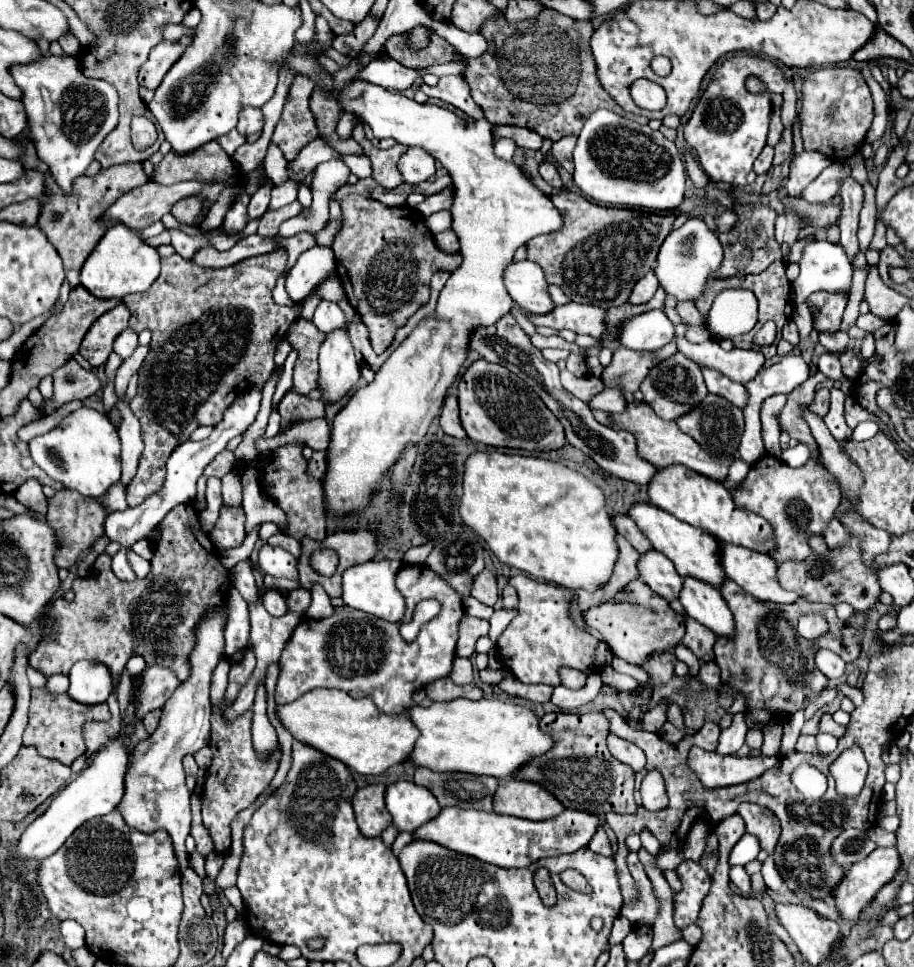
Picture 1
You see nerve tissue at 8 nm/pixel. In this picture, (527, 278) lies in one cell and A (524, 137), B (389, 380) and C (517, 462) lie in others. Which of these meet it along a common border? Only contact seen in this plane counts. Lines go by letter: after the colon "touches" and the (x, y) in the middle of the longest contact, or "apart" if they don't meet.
A: apart
B: touches (504, 283)
C: apart

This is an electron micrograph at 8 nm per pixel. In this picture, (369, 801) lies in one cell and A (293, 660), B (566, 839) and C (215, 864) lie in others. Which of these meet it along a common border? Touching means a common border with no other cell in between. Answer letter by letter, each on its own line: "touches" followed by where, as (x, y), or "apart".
A: apart
B: apart
C: apart

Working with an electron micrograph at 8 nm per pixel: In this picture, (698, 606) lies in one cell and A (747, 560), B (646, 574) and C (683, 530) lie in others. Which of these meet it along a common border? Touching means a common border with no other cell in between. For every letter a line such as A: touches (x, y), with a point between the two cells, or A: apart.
A: apart
B: touches (681, 587)
C: touches (702, 580)

